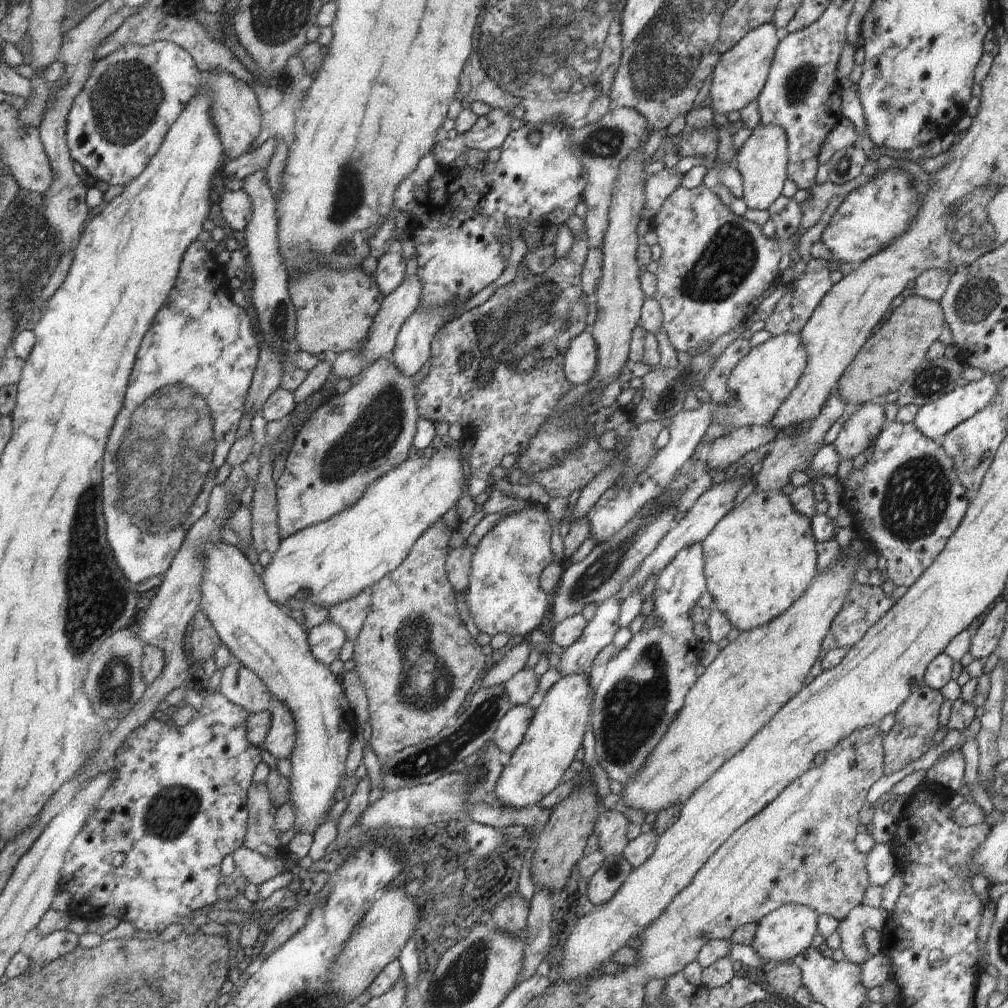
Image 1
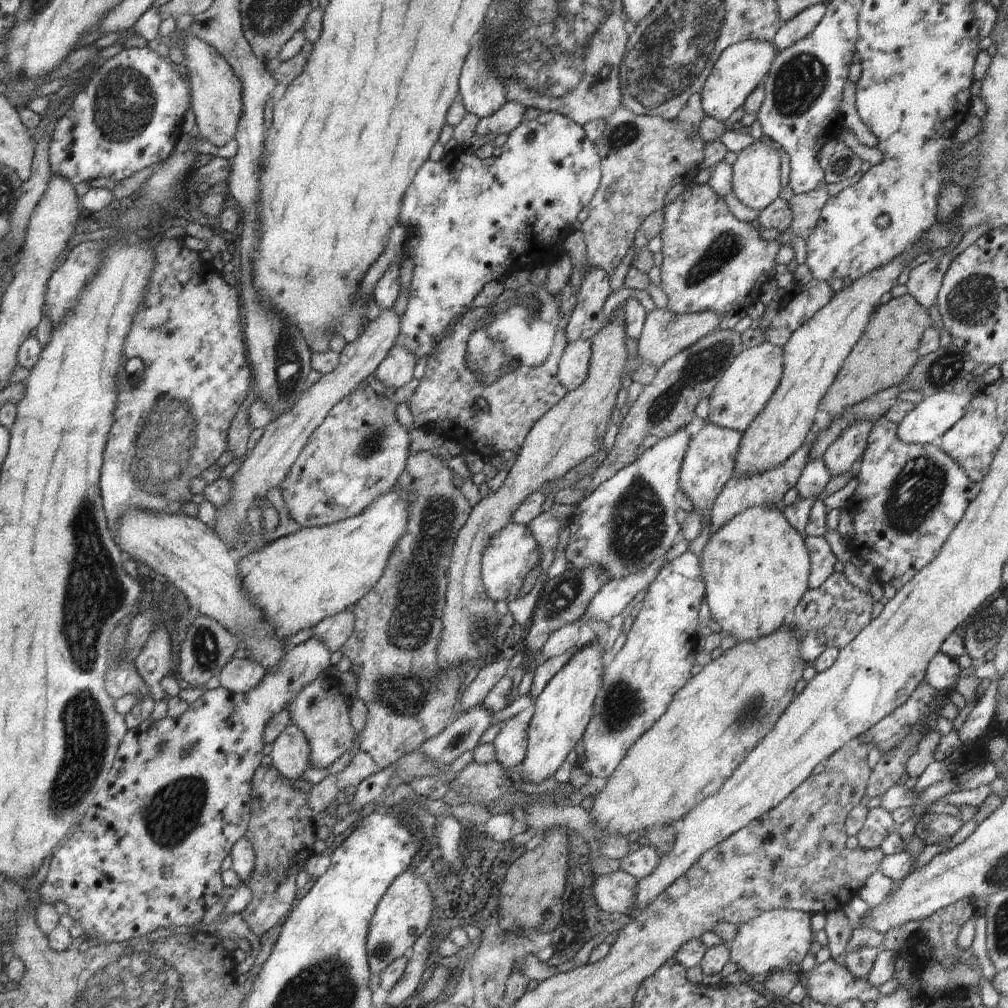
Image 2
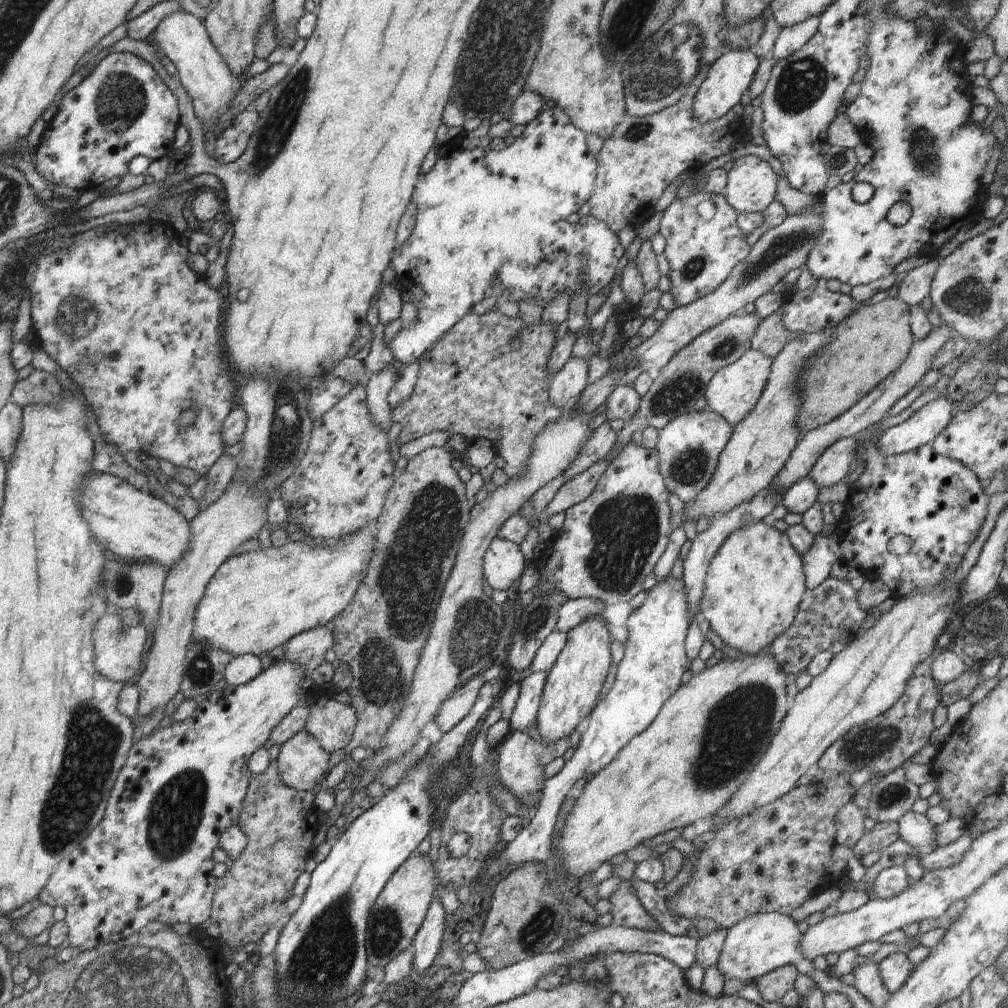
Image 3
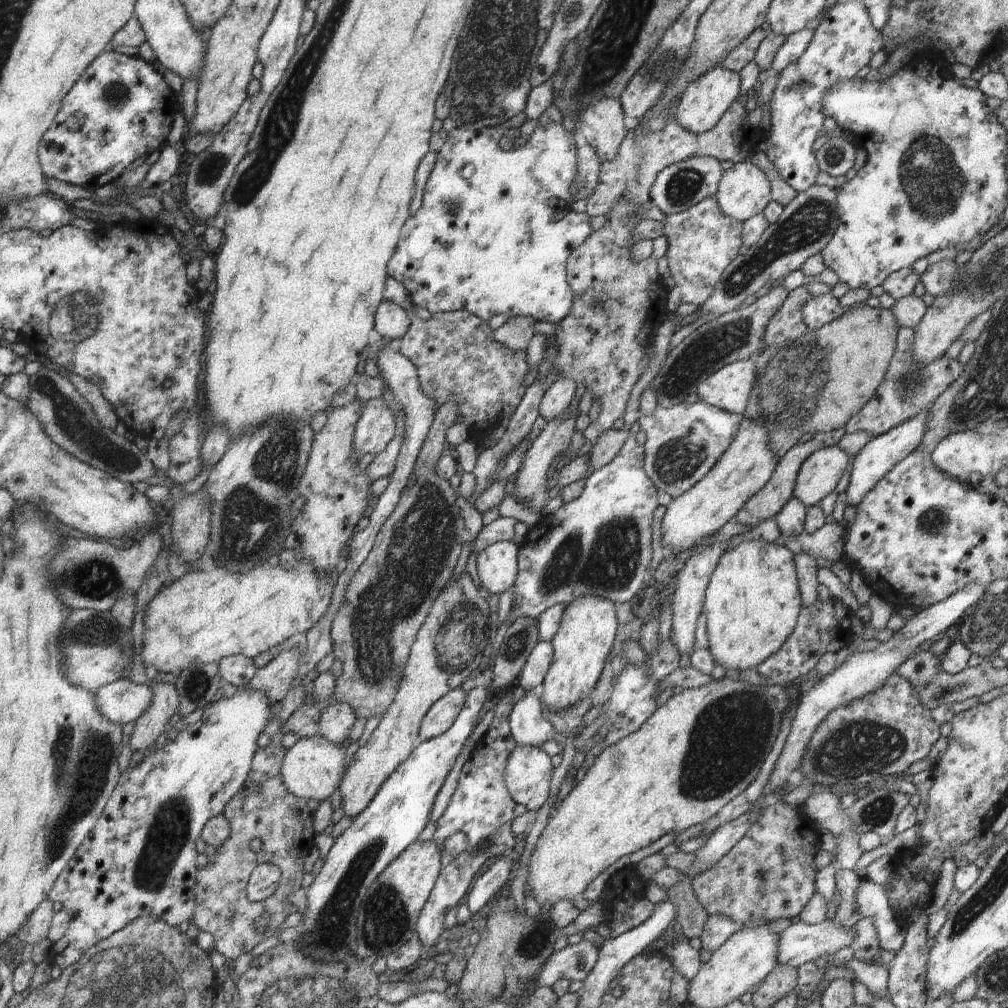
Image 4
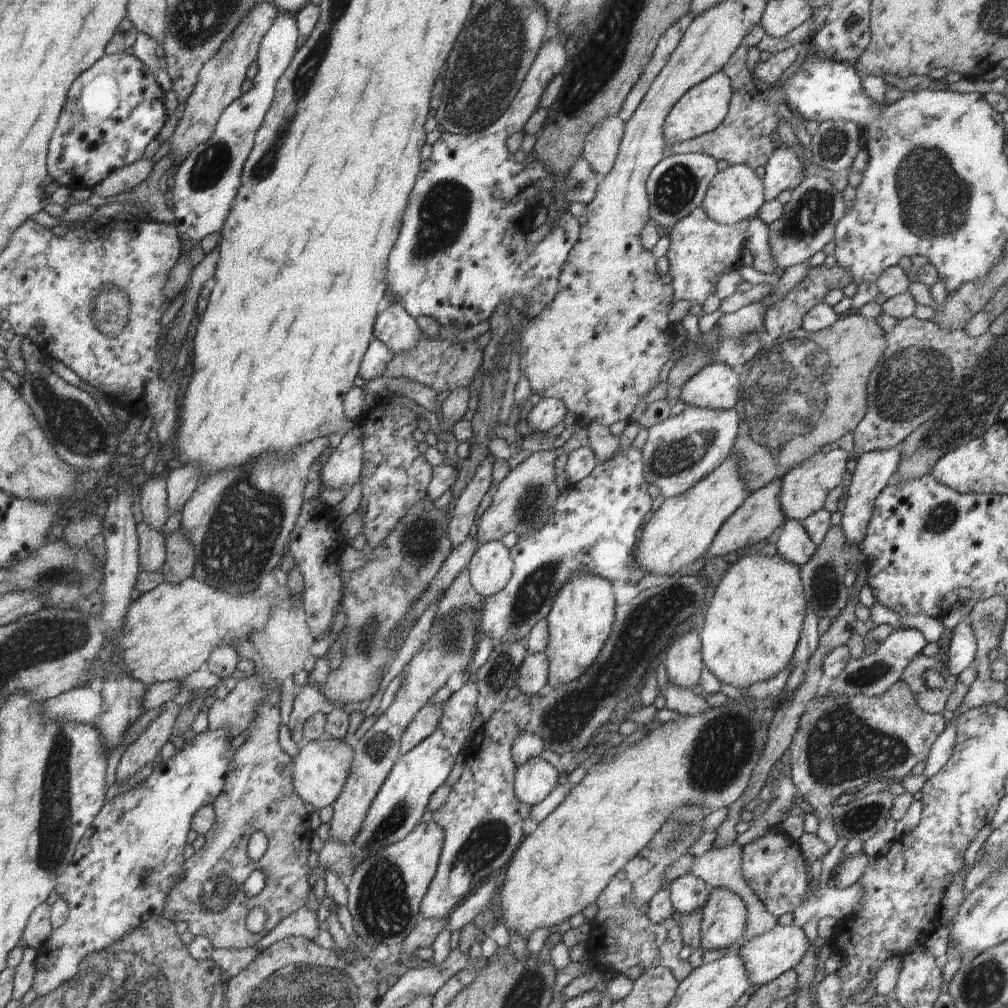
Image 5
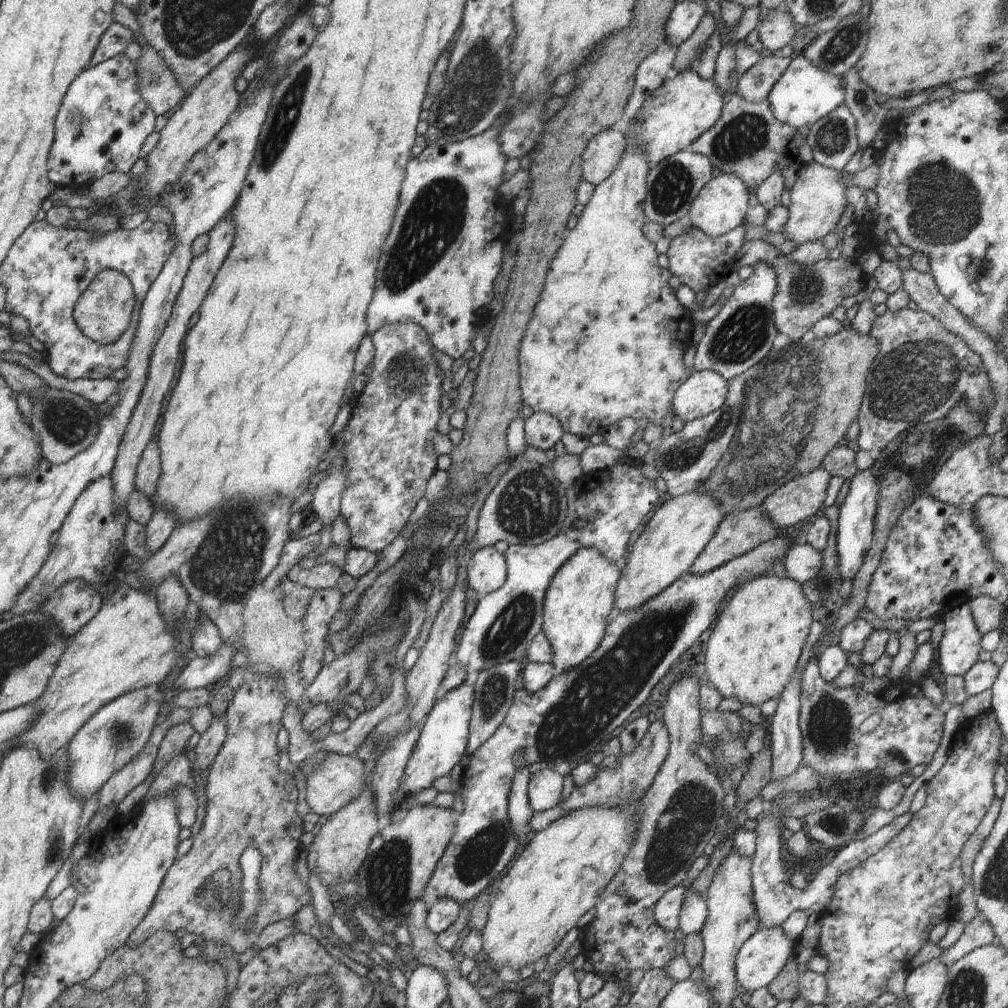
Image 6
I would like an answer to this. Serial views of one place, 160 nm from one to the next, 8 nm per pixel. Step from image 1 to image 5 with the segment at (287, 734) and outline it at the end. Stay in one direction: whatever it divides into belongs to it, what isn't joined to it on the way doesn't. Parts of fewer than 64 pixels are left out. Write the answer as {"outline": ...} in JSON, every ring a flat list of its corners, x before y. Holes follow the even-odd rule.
{"outline":[[329,737,318,741,304,741,300,745,300,752,293,758,292,782,296,794,304,803,312,804,317,812,334,805,352,766,353,747,353,742]]}

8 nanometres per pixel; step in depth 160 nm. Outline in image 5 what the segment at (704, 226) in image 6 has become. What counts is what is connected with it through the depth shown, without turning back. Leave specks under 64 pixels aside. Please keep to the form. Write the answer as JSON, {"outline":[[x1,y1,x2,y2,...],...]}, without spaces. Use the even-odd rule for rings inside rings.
{"outline":[[746,164,729,165,726,170,714,176,701,206,706,210,706,214,718,224,735,224,750,219,757,215,758,210,766,202,762,179,761,171,752,170]]}

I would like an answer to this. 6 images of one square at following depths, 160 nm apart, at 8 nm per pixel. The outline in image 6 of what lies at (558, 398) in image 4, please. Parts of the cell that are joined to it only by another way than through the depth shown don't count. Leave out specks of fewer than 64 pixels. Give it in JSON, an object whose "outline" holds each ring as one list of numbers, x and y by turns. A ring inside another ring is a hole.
{"outline":[[534,412,525,421,525,440,529,446,550,453,563,434,556,416,546,412]]}

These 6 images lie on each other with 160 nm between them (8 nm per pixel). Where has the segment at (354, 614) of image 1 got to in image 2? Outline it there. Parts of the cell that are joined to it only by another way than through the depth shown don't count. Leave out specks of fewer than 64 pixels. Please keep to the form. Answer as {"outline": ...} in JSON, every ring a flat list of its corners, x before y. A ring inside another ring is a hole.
{"outline":[[351,608,326,617,322,622,312,627,312,637,324,643,333,653,348,640,354,624]]}

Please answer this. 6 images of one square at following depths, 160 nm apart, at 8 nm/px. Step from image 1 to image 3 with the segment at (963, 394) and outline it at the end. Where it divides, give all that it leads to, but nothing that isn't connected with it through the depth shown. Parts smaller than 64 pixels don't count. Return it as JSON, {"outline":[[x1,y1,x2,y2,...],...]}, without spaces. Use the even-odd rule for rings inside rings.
{"outline":[[944,395,929,401,907,420,883,432,878,439,877,449,886,457,932,444,951,421,952,405]]}

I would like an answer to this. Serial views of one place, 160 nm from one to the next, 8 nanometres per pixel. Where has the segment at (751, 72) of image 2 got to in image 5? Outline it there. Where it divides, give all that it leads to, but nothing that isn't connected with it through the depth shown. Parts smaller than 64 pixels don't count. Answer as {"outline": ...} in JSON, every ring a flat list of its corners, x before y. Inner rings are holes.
{"outline":[[722,71,688,90,674,104,674,108,670,110,670,114,664,122,665,143,698,139,703,137,704,134,715,130,728,115,732,96,730,78]]}

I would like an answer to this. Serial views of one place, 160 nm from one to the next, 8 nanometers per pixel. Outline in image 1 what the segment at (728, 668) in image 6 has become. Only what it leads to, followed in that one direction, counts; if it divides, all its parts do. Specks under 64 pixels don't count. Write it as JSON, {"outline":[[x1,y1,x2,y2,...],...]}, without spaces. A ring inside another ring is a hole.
{"outline":[[753,492,739,506,730,509,701,542,707,591,712,595,714,606,726,615,732,628,749,631,768,624,786,612,813,583,819,572,816,542,809,520,794,510,789,496,783,492]]}

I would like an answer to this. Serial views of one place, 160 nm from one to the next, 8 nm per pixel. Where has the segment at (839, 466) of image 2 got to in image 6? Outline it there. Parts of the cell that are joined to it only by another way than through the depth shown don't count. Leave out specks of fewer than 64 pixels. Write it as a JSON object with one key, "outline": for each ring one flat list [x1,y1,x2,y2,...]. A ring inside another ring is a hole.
{"outline":[[820,466,782,484,764,500,762,510,776,529,786,530,804,522,806,518,812,518,824,504,831,478,830,470]]}

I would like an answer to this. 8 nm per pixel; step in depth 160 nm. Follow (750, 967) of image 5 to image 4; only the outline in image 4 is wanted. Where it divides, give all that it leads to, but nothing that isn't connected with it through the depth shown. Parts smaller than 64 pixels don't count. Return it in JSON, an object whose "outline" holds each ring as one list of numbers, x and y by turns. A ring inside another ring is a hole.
{"outline":[[826,918,816,925,802,921,792,923,780,932,776,962,798,968,808,962,816,962,821,956,834,956,853,944,854,933,854,928,846,930,838,926,835,919]]}

